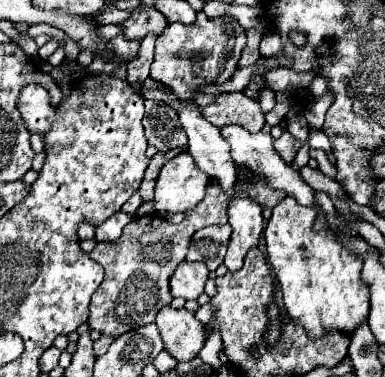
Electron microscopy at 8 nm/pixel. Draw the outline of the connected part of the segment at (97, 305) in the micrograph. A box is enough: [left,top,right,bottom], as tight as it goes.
[89,181,233,337]

